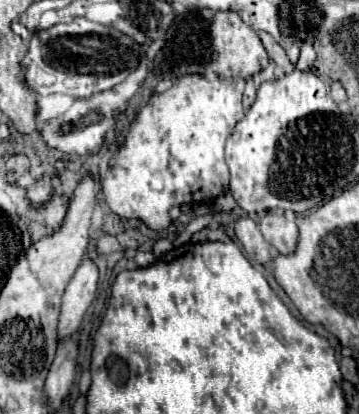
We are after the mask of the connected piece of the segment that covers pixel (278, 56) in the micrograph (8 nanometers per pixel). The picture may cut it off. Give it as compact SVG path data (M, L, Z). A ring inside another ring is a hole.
M259 31L259 35L267 53L271 55L271 59L273 59L279 67L291 67L291 63L289 63L289 59L287 59L285 51L283 51L281 47L275 47L271 36L266 36L265 39L265 35L262 35L261 31Z

